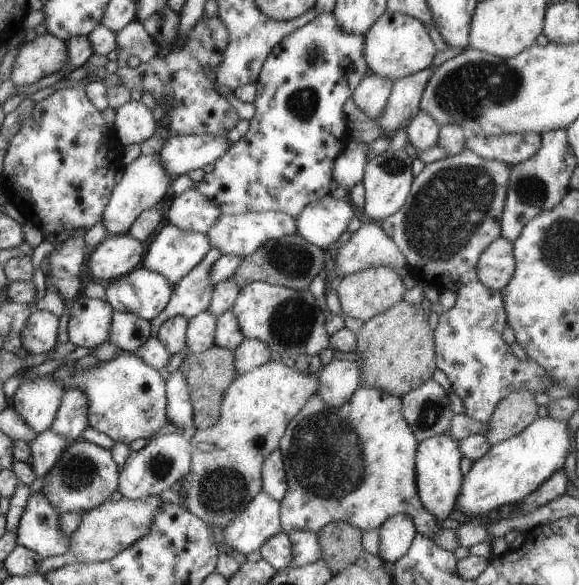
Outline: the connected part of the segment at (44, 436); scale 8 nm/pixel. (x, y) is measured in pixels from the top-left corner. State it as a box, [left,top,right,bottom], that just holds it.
[29,429,74,477]

